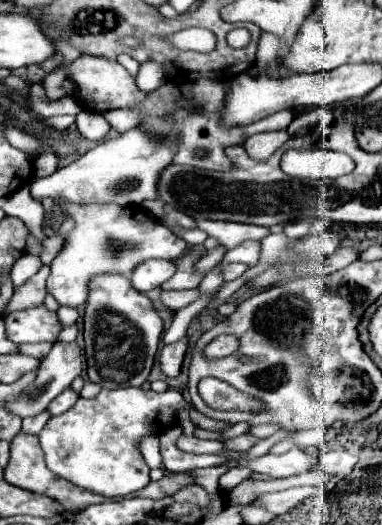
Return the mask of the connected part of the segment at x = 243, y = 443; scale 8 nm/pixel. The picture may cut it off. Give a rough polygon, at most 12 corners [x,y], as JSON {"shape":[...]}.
{"shape":[[239,435],[225,441],[231,453],[251,449],[259,439]]}

